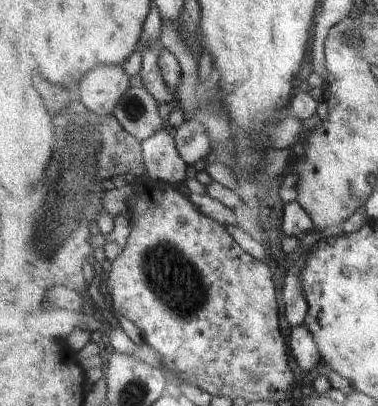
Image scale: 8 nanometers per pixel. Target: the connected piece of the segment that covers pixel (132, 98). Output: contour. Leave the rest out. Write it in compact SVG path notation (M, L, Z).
M131 87L121 99L114 115L127 132L144 143L161 130L165 130L165 121L159 114L159 106L157 98L147 90L147 87Z

